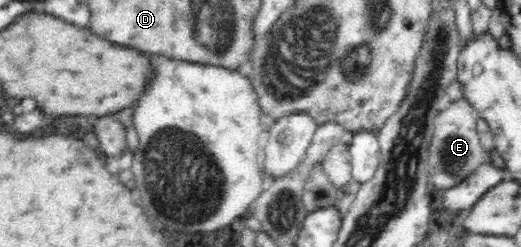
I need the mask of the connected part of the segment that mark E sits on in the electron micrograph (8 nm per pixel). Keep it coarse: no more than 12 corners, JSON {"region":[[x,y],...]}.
{"region":[[464,98],[435,119],[429,181],[462,182],[486,162]]}

